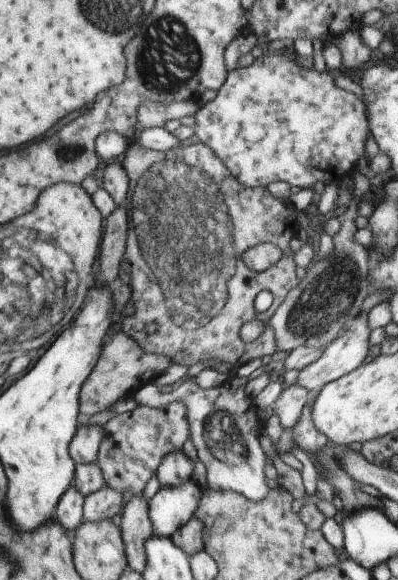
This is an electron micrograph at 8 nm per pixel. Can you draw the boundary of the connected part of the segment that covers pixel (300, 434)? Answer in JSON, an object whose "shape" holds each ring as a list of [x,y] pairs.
{"shape":[[[315,394],[309,395],[308,402],[303,408],[299,422],[293,427],[293,437],[295,437],[295,443],[299,445],[303,451],[306,451],[309,455],[315,455],[327,448],[330,443],[330,439],[327,435],[323,435],[315,423],[311,414],[313,413],[313,403],[315,403]]]}

